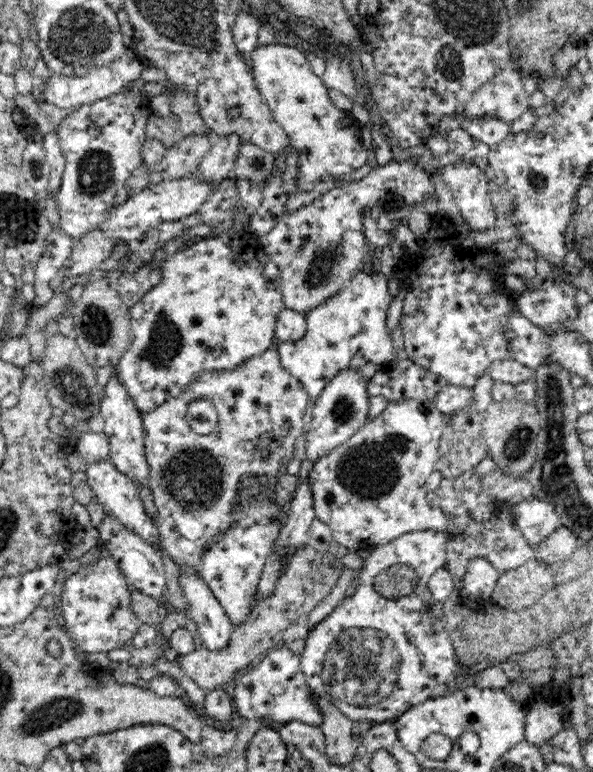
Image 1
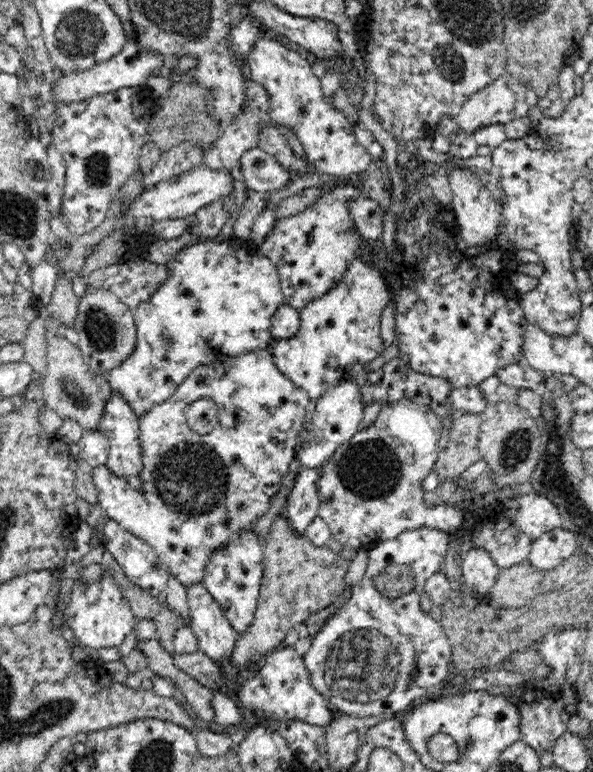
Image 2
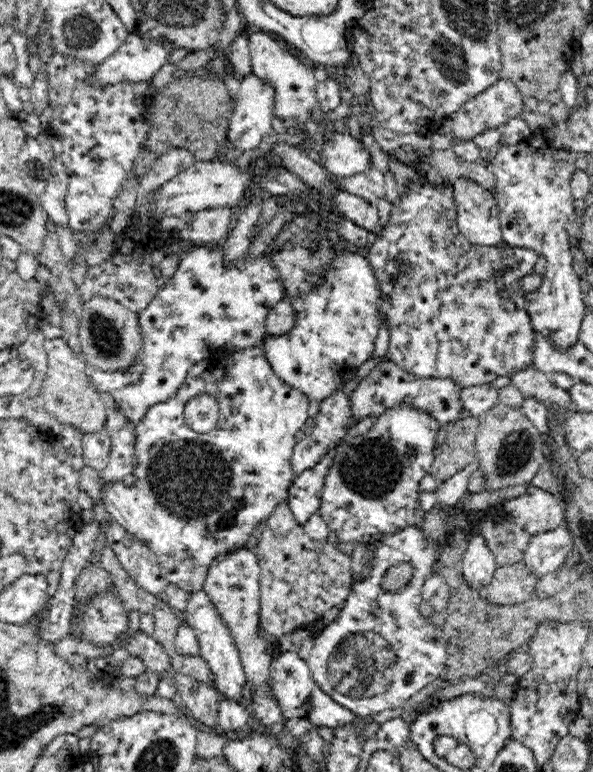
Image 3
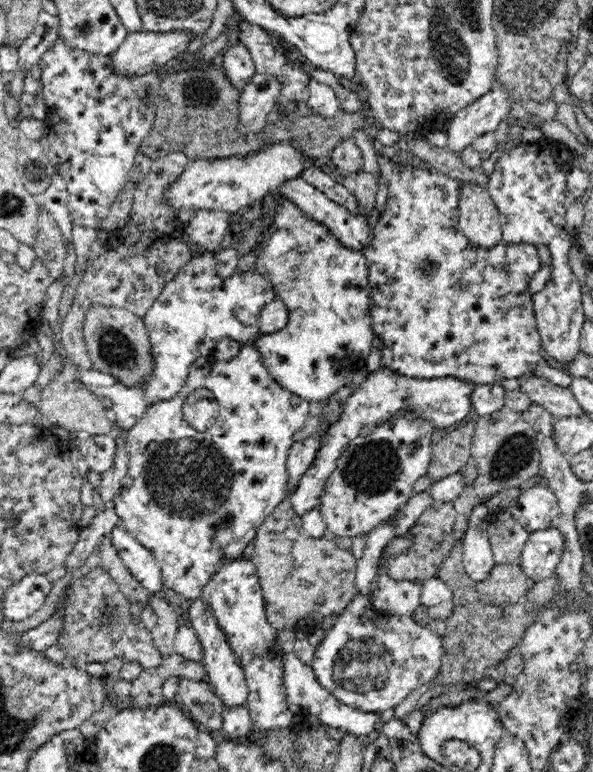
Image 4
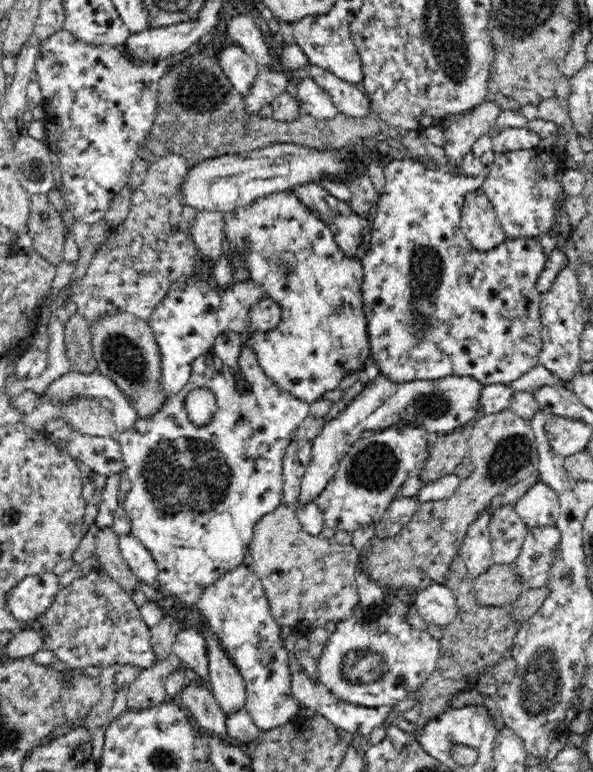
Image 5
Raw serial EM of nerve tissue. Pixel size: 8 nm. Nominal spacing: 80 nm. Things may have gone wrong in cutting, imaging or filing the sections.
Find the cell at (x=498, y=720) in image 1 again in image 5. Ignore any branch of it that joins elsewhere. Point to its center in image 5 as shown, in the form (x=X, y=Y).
(x=472, y=725)

